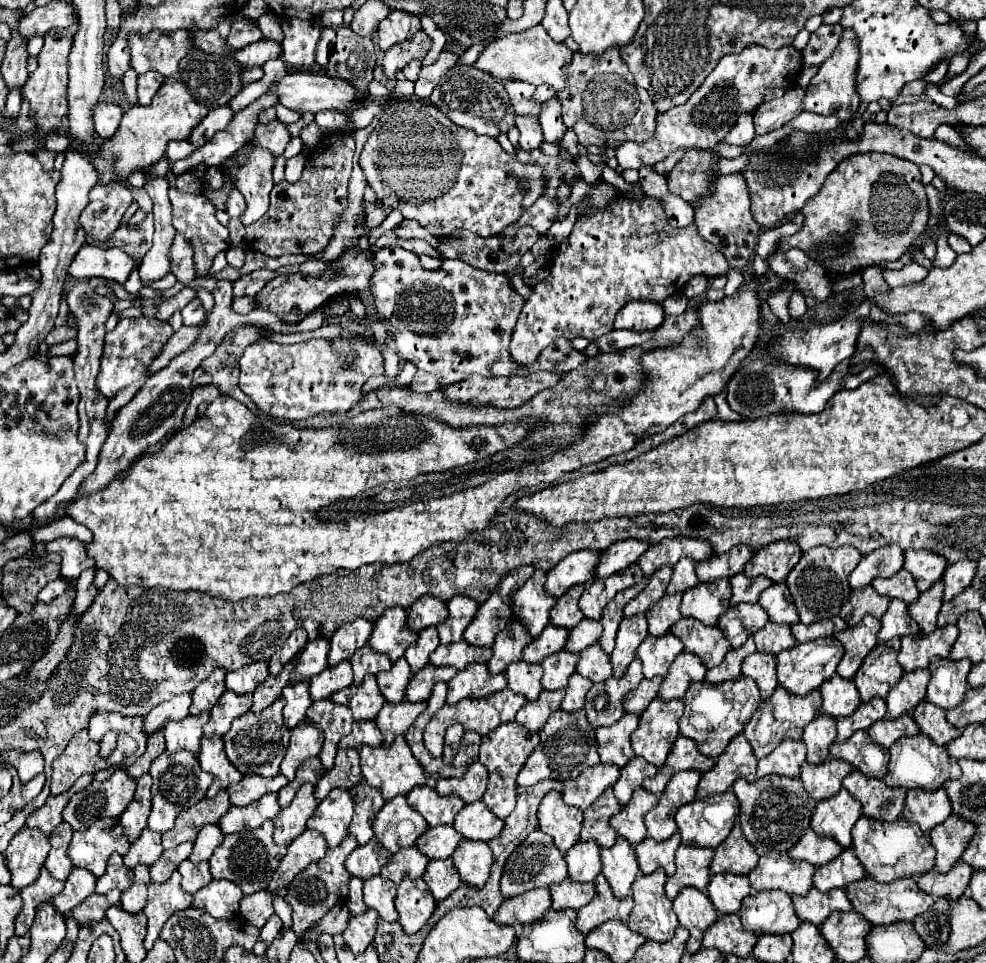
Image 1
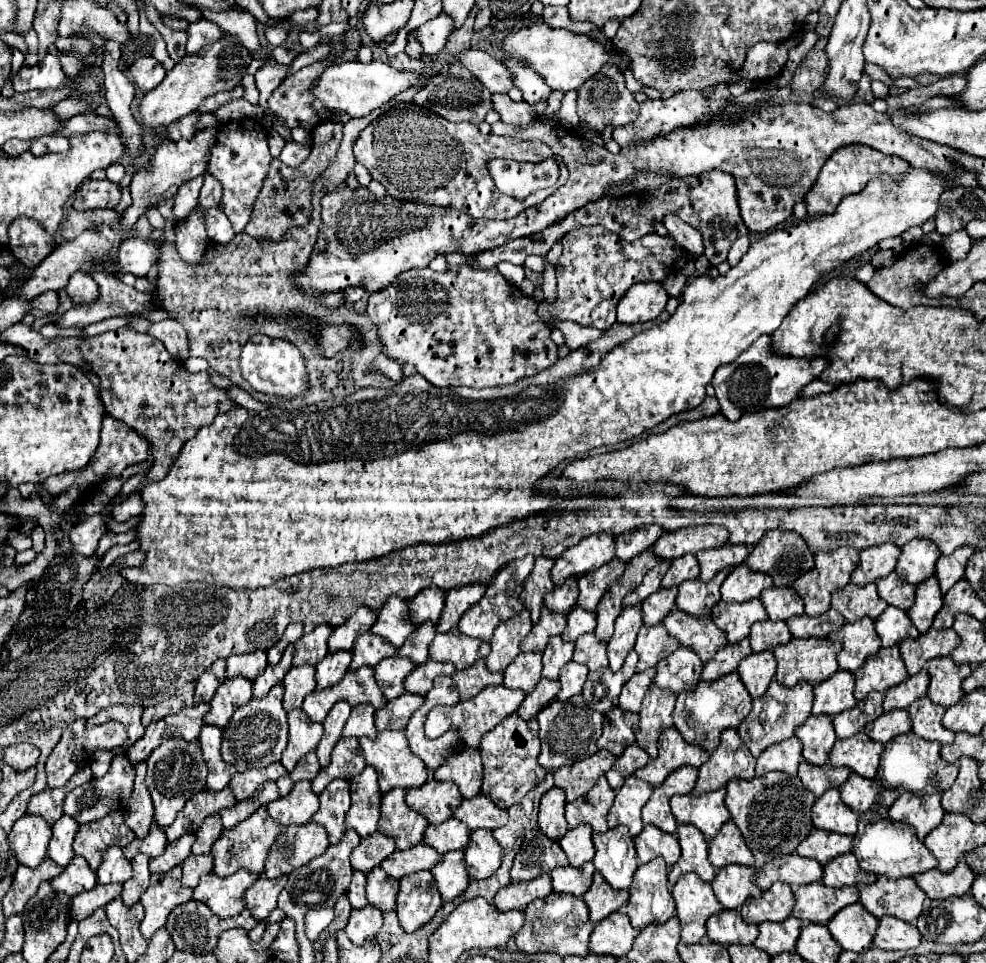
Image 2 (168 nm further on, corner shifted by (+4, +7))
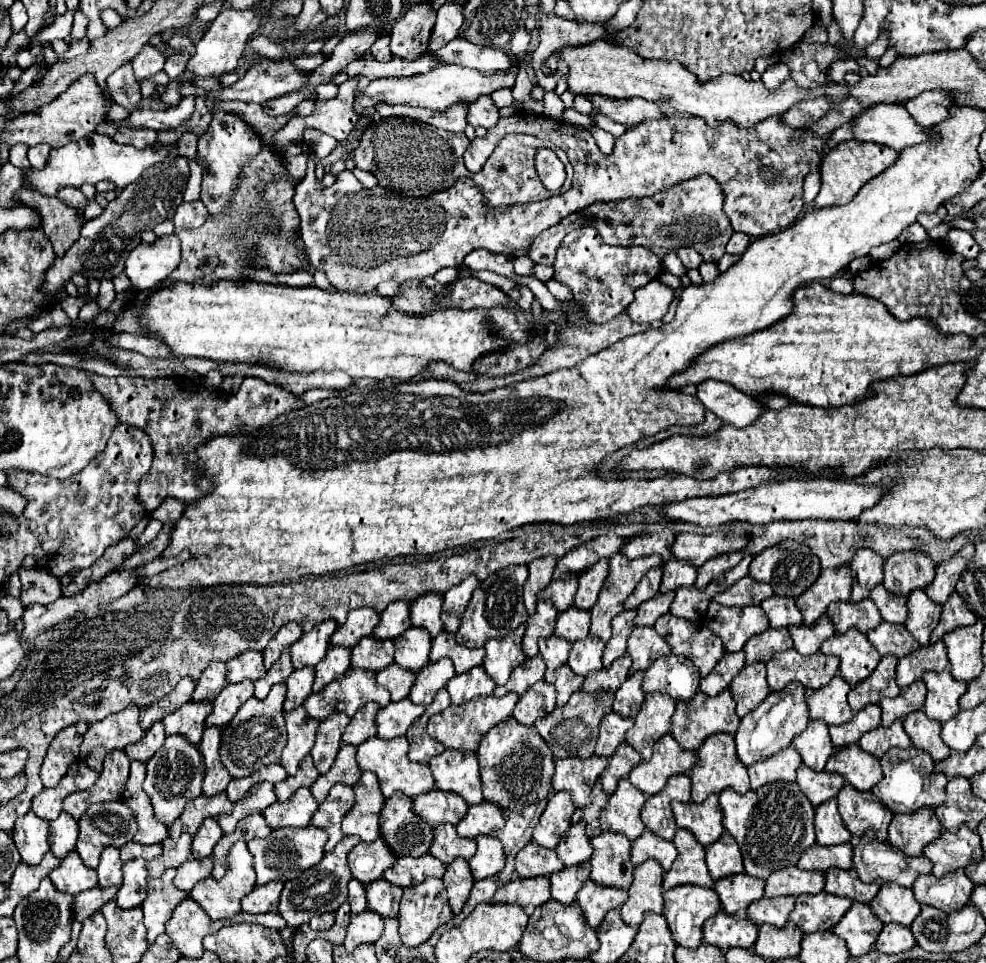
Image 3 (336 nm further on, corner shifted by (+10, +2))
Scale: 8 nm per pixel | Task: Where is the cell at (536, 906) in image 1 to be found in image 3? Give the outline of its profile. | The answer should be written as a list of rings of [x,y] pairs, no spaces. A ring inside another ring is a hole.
[[[546,876],[540,878],[514,878],[508,884],[500,886],[492,898],[492,902],[500,904],[520,904],[522,908],[536,908],[550,900],[550,880]]]

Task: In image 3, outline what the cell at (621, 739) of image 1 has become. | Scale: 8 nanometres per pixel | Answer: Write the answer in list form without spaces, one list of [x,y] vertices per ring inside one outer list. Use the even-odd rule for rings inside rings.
[[[614,712],[606,714],[600,722],[600,734],[598,734],[598,742],[596,742],[594,752],[598,756],[610,758],[616,752],[618,744],[624,742],[624,736],[632,728],[632,724],[634,724],[634,720],[628,716],[620,716]]]

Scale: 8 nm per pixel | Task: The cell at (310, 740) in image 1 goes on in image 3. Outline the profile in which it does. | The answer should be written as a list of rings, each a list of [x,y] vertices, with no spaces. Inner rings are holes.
[[[302,706],[292,712],[286,712],[284,718],[288,730],[288,744],[282,750],[282,766],[288,774],[296,774],[300,760],[308,756],[314,746],[314,736],[320,720],[308,716]]]

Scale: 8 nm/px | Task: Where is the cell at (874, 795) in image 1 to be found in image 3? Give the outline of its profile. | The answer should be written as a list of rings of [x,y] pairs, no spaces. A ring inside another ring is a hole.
[[[846,784],[838,794],[838,810],[846,828],[854,836],[854,844],[868,830],[874,832],[876,840],[886,840],[892,812],[888,812],[872,792],[860,792]]]

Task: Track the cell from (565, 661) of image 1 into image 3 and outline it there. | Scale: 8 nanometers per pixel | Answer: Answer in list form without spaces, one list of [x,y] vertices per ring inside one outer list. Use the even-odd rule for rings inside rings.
[[[550,636],[550,638],[540,640],[538,646],[540,646],[540,654],[542,654],[542,658],[544,658],[546,666],[548,666],[544,680],[552,684],[552,682],[554,682],[554,670],[556,670],[560,664],[566,664],[572,644],[570,644],[568,640],[558,638],[558,636]]]

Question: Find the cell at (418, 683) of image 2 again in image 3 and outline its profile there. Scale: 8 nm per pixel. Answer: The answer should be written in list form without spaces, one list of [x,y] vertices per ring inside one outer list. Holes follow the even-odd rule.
[[[442,658],[438,662],[430,662],[422,670],[418,670],[418,674],[416,674],[416,682],[414,682],[412,692],[410,692],[412,702],[428,706],[434,700],[436,692],[446,688],[446,684],[452,676],[454,676],[452,660]]]

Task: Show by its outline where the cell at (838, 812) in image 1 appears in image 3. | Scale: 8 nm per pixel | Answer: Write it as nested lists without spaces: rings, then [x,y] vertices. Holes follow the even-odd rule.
[[[836,798],[820,804],[816,808],[816,840],[822,846],[832,846],[832,844],[844,844],[852,840],[852,834],[846,830],[840,814],[838,814],[838,804]]]

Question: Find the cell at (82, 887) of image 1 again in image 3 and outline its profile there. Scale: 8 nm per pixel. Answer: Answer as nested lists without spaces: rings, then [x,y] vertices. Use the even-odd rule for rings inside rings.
[[[72,850],[58,868],[54,868],[50,874],[52,884],[56,886],[56,890],[66,892],[66,894],[80,894],[84,890],[90,890],[94,886],[98,886],[98,878],[96,872],[88,866],[84,866],[84,862],[80,860],[78,852]]]

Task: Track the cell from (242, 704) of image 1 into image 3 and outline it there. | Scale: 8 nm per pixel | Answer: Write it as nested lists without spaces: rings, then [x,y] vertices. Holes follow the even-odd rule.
[[[242,680],[238,684],[226,684],[226,688],[218,694],[218,698],[214,700],[214,710],[206,720],[206,726],[226,726],[236,712],[240,710],[240,706],[254,696],[254,684],[252,680]]]

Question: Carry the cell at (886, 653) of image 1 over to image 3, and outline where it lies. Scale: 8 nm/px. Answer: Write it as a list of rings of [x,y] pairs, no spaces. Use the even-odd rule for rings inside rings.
[[[884,656],[876,670],[848,694],[848,702],[854,712],[866,708],[868,704],[878,704],[882,698],[894,698],[900,694],[900,686],[896,684],[896,656]]]

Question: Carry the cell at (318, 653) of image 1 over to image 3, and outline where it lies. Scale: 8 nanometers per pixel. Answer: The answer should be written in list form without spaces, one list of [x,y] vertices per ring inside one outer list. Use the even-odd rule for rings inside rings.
[[[324,620],[316,624],[308,634],[304,634],[296,644],[290,646],[294,668],[316,666],[328,652],[330,636],[336,630],[336,620]]]

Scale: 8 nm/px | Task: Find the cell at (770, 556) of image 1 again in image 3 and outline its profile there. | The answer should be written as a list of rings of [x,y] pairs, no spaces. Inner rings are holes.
[[[786,540],[782,544],[762,550],[758,556],[754,556],[754,560],[750,564],[750,576],[758,582],[772,584],[776,596],[792,596],[794,598],[794,596],[800,596],[802,592],[806,592],[816,582],[816,578],[820,576],[820,560],[806,544]]]

